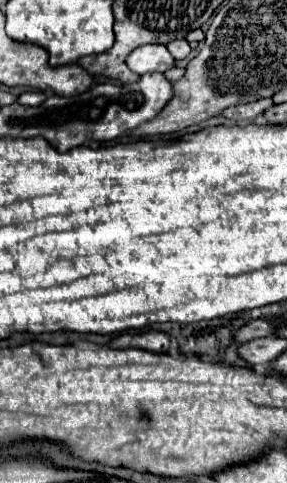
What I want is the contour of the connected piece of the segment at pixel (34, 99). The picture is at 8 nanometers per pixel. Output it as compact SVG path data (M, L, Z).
M27 91L27 93L23 93L21 97L19 97L19 103L25 103L25 105L31 105L31 107L37 107L37 105L41 105L45 101L45 93L41 93L41 91Z

